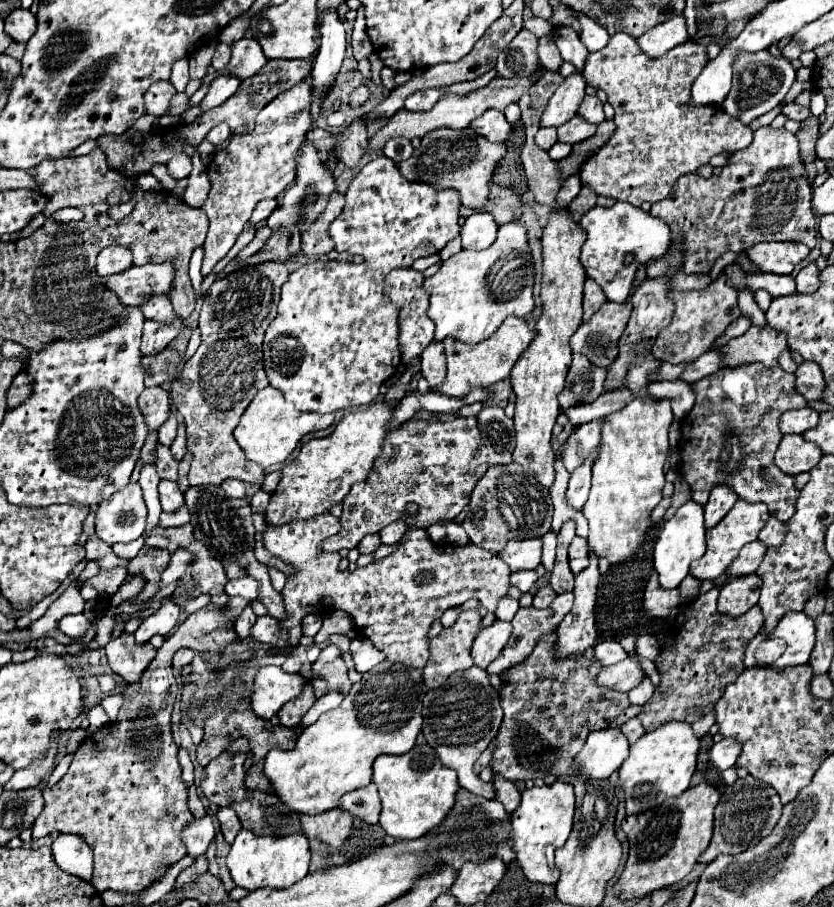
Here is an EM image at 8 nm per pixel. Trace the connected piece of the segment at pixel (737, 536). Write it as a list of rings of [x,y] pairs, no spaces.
[[[739,499],[733,509],[721,519],[719,525],[715,525],[713,529],[707,531],[707,553],[699,559],[691,563],[691,575],[695,579],[709,579],[715,581],[729,565],[731,561],[737,557],[737,553],[741,551],[741,547],[745,547],[749,541],[755,541],[759,537],[761,525],[765,525],[765,521],[769,519],[769,511],[767,505],[761,503],[747,503],[743,499]]]

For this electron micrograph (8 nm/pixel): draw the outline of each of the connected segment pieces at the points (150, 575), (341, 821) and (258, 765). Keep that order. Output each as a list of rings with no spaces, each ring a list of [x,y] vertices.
[[[143,547],[139,551],[139,555],[135,559],[129,561],[127,571],[133,573],[143,573],[143,577],[147,579],[145,588],[133,599],[135,605],[147,602],[159,591],[159,581],[161,581],[161,573],[167,567],[171,555],[167,549],[157,549],[157,547]]]
[[[341,807],[319,815],[299,815],[301,827],[307,833],[311,845],[311,873],[323,871],[335,865],[343,865],[341,847],[349,837],[349,821],[353,825],[353,817],[345,813]]]
[[[243,701],[241,703],[241,709],[237,711],[217,711],[213,713],[211,717],[205,719],[205,735],[203,735],[203,741],[201,745],[197,747],[197,759],[199,763],[205,767],[209,761],[213,761],[215,757],[219,757],[237,737],[247,737],[249,743],[251,743],[251,751],[255,753],[255,761],[253,761],[253,767],[247,771],[247,777],[245,777],[245,785],[249,789],[259,789],[259,791],[269,791],[273,793],[273,787],[269,785],[269,779],[265,777],[263,773],[263,763],[265,763],[265,757],[271,749],[295,749],[295,743],[297,743],[297,731],[295,729],[289,729],[289,727],[283,727],[283,725],[271,725],[271,721],[267,719],[261,719],[257,717],[253,711],[251,711],[251,705],[249,701]]]

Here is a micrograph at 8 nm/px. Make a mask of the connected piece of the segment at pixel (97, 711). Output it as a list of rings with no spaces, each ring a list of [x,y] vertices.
[[[101,705],[89,709],[89,711],[87,711],[87,719],[89,719],[89,725],[91,725],[93,731],[97,731],[97,729],[101,729],[101,727],[107,727],[107,725],[111,723],[111,719],[107,717],[107,713],[103,711]]]

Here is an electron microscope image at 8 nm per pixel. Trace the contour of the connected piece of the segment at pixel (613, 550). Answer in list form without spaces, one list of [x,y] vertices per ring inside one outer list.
[[[635,397],[627,407],[603,421],[601,453],[593,465],[593,485],[583,515],[589,521],[589,549],[607,557],[611,565],[633,559],[645,543],[651,527],[651,511],[663,499],[665,457],[669,451],[669,425],[673,421],[671,401]]]

